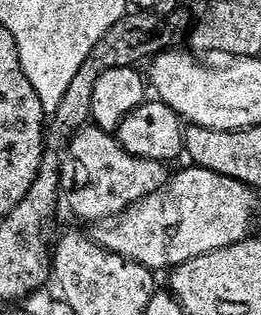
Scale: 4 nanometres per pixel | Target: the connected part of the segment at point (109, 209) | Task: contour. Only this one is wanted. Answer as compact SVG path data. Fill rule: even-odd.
M87 124L70 139L62 159L62 194L64 202L78 218L89 224L105 222L123 214L130 206L161 190L168 181L167 167L128 153L115 135Z

